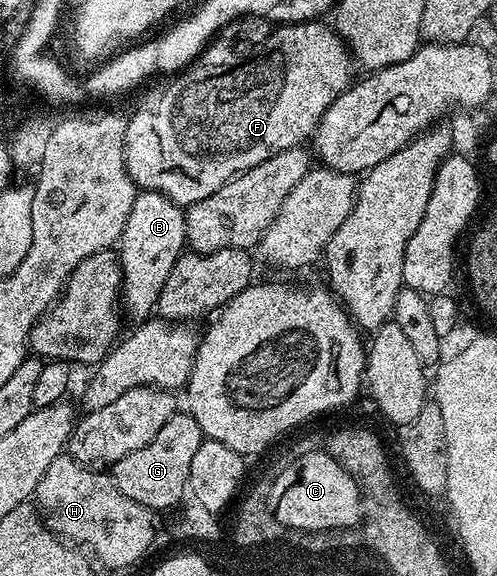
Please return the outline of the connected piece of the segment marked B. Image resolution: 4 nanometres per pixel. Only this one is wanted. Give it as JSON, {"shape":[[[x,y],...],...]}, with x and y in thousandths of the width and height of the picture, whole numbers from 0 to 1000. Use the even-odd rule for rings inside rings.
{"shape":[[[276,332],[270,358],[262,358],[262,378],[254,378],[254,392],[237,418],[237,450],[245,481],[245,535],[258,540],[266,559],[288,559],[308,547],[318,517],[326,510],[326,497],[334,497],[334,483],[342,483],[342,469],[350,469],[350,455],[374,431],[370,415],[370,370],[364,356],[352,354],[324,333]]]}

